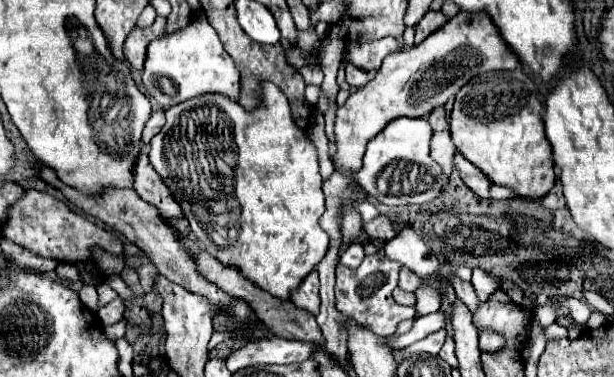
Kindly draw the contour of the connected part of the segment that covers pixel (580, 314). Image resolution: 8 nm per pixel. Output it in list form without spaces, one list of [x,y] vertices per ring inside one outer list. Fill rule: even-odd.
[[[576,298],[565,299],[562,303],[578,324],[585,325],[587,323],[588,315],[590,315],[590,307],[587,303]]]

